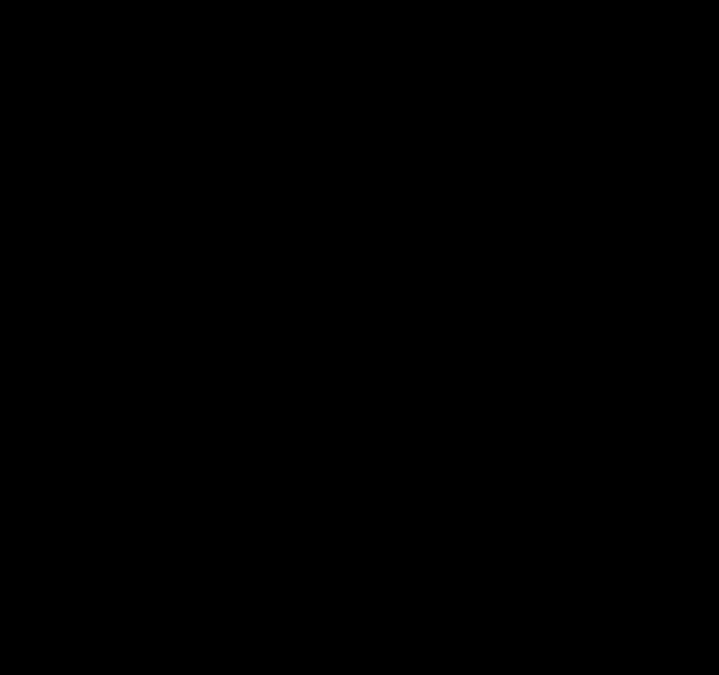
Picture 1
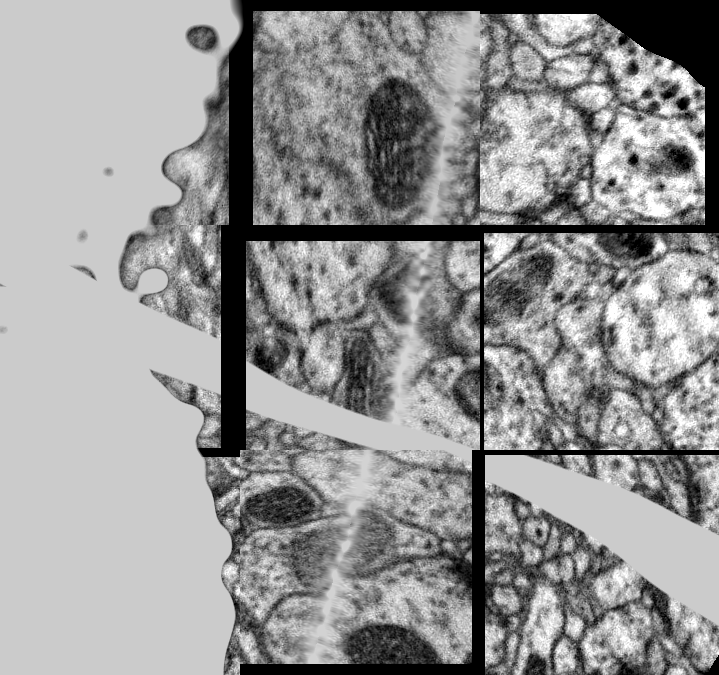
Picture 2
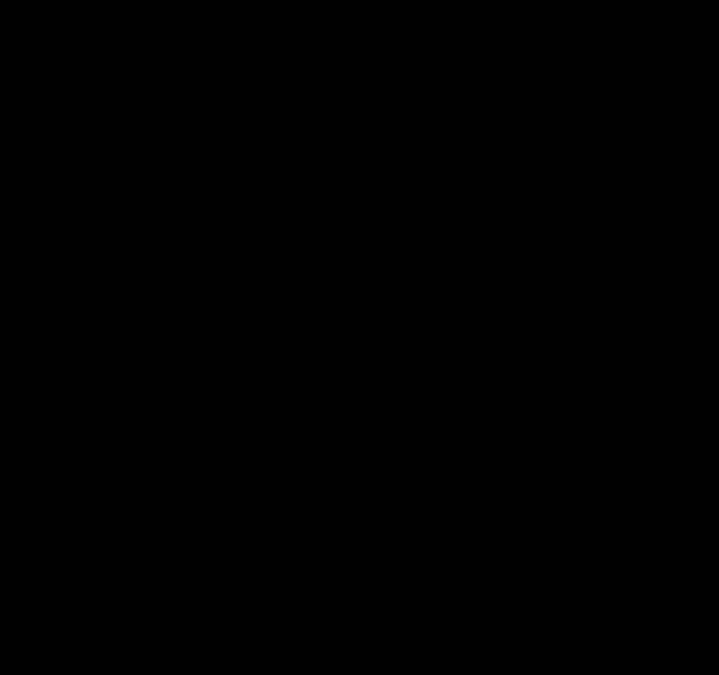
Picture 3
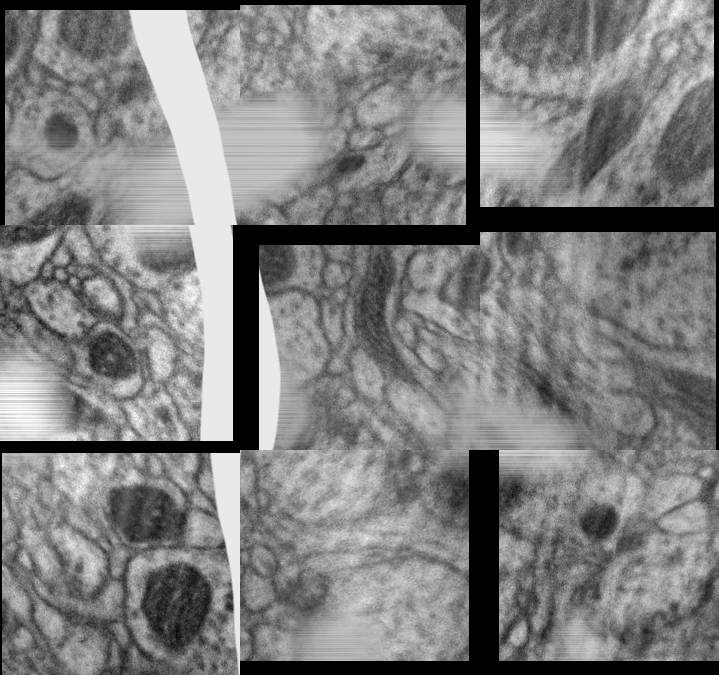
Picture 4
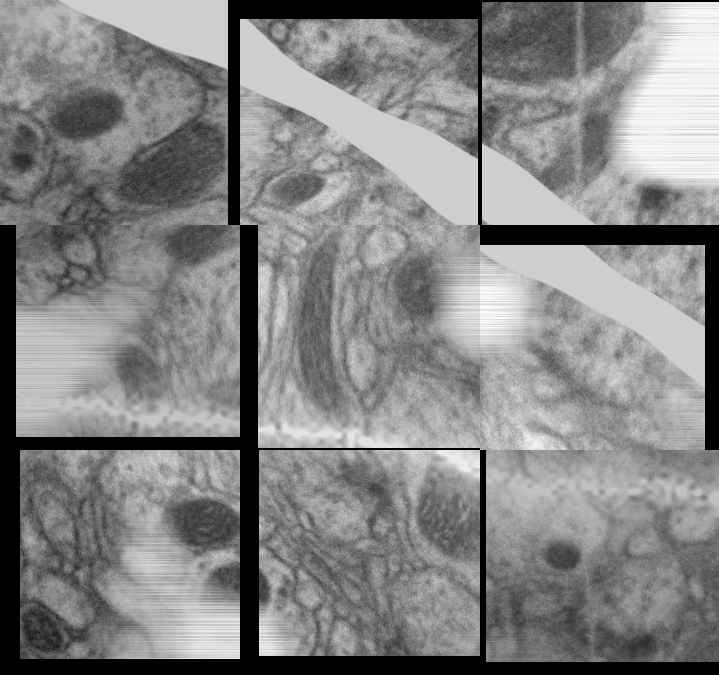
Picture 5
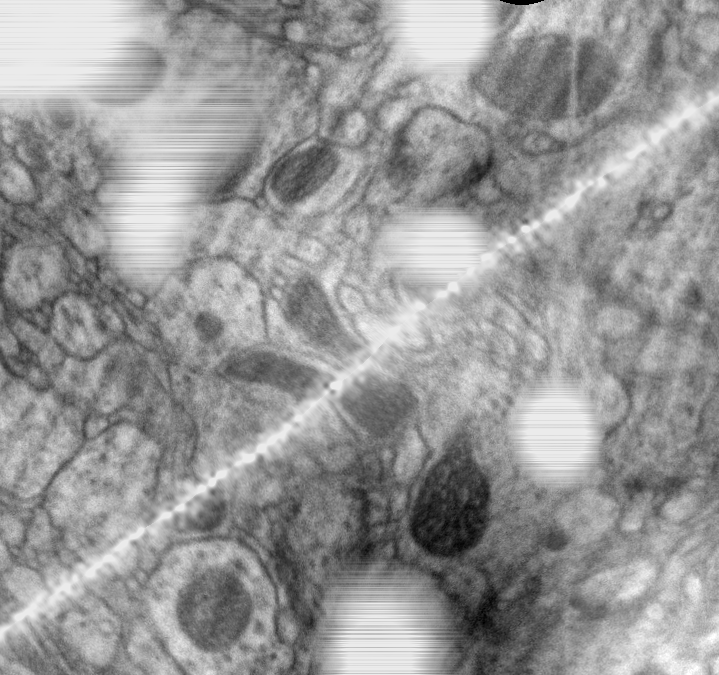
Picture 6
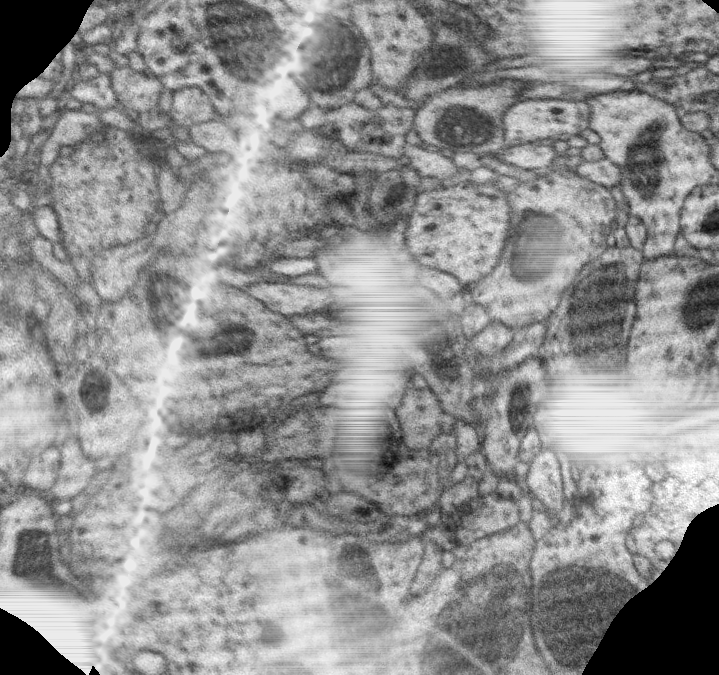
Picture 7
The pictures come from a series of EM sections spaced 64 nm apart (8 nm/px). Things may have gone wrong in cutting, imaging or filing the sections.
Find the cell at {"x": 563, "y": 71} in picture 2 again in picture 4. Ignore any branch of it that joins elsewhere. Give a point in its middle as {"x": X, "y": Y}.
{"x": 273, "y": 646}

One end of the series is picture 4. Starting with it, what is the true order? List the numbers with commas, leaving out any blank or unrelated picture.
4, 7, 5, 6, 2

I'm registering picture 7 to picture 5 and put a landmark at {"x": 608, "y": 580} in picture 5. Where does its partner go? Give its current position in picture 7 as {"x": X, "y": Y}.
{"x": 47, "y": 405}

